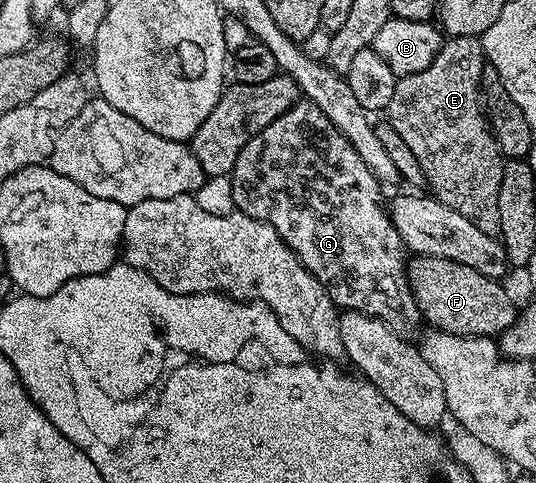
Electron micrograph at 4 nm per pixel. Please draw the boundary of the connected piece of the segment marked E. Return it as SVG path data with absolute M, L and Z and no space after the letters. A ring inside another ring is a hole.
M473 35L450 36L437 53L437 57L433 57L429 69L421 69L421 73L409 73L396 78L393 101L389 101L385 119L420 161L430 194L449 205L449 209L457 209L461 217L469 217L469 221L473 221L473 225L477 225L481 233L498 236L501 216L497 210L497 193L501 193L501 173L505 159L481 102L484 66L482 38Z

